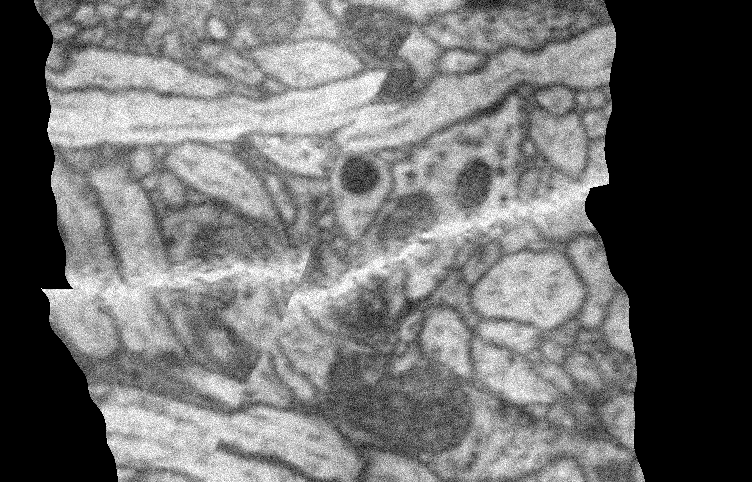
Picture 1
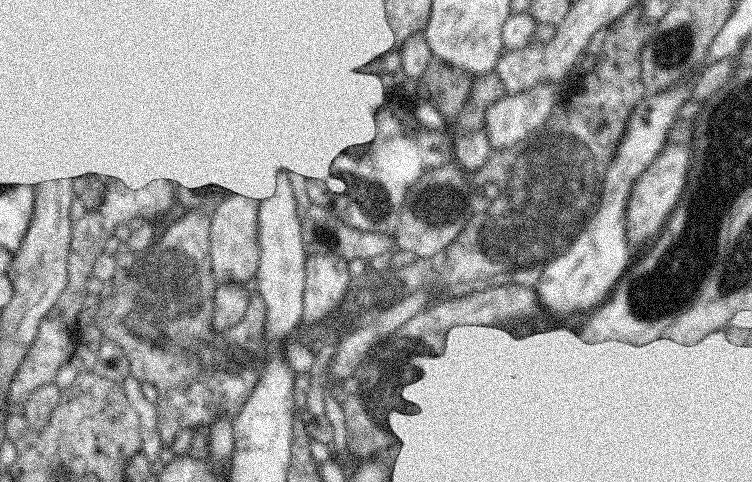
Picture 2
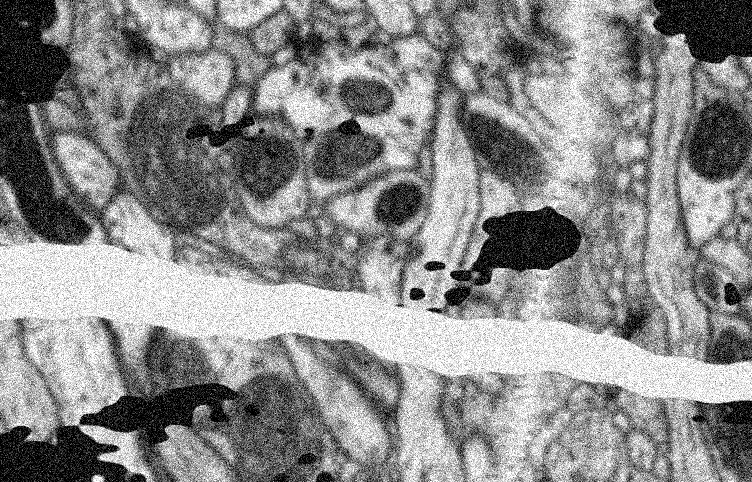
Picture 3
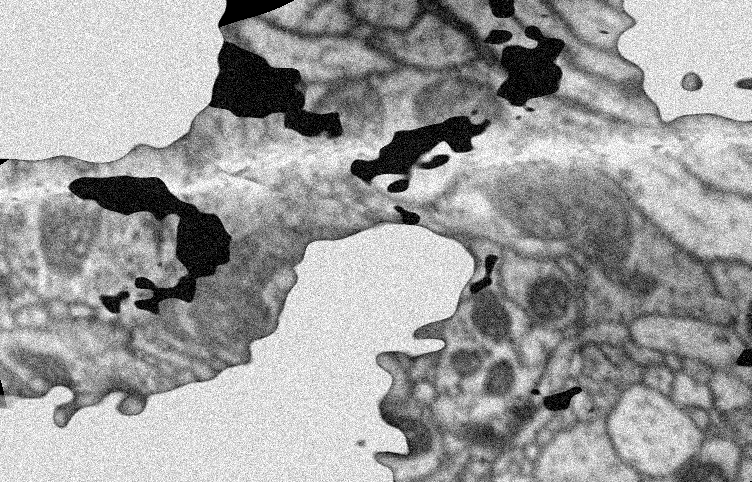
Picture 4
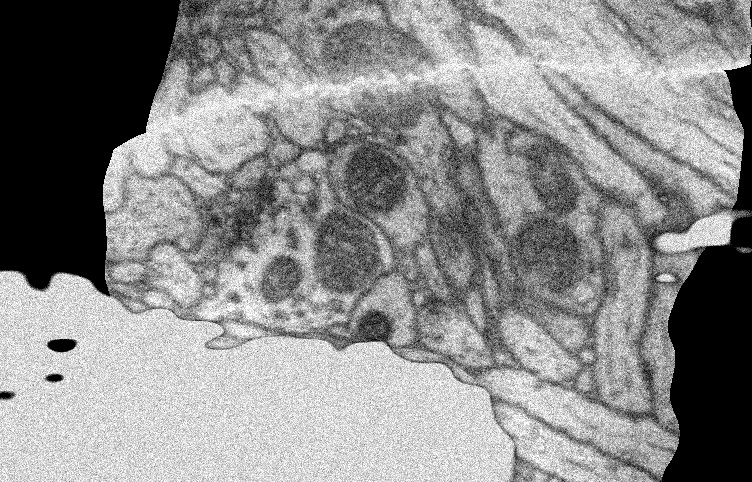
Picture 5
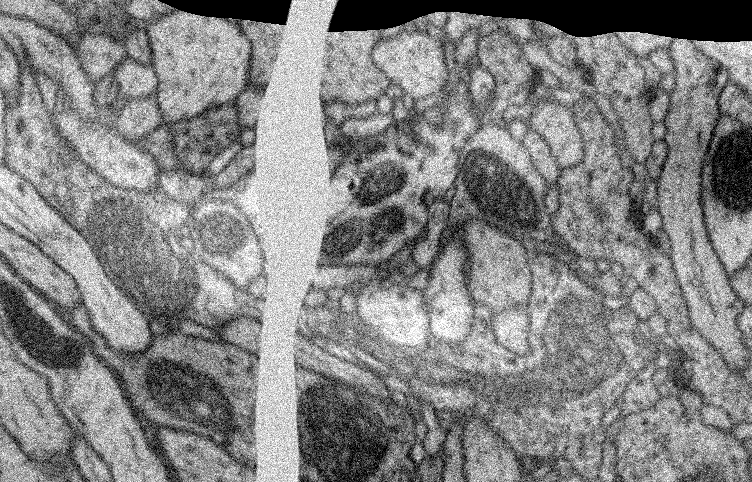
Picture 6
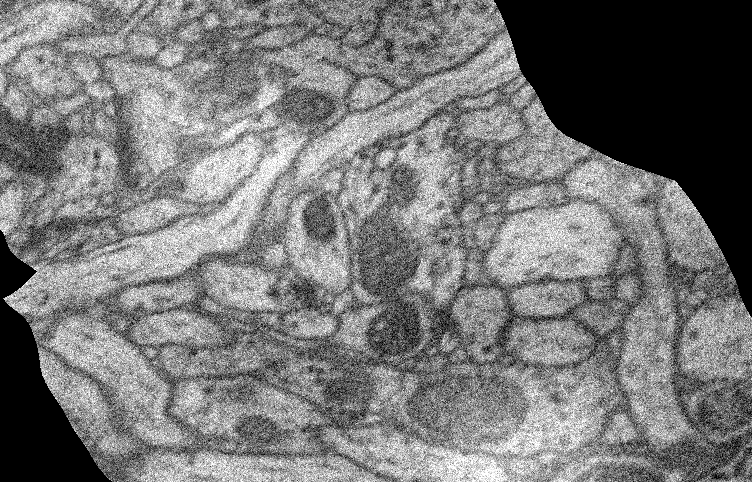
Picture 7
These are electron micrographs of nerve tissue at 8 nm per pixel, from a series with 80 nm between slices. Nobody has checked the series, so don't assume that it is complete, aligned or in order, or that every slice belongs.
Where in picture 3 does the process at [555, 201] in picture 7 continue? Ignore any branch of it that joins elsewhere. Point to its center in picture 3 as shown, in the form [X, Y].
[297, 5]

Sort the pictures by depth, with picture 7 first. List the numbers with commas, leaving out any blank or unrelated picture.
7, 5, 1, 3, 2, 6, 4

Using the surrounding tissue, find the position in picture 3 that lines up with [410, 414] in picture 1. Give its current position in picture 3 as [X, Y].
[164, 164]

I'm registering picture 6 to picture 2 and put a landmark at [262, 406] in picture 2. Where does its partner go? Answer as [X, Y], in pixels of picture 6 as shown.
[491, 439]

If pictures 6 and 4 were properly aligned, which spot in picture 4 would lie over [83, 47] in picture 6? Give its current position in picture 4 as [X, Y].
[740, 395]

